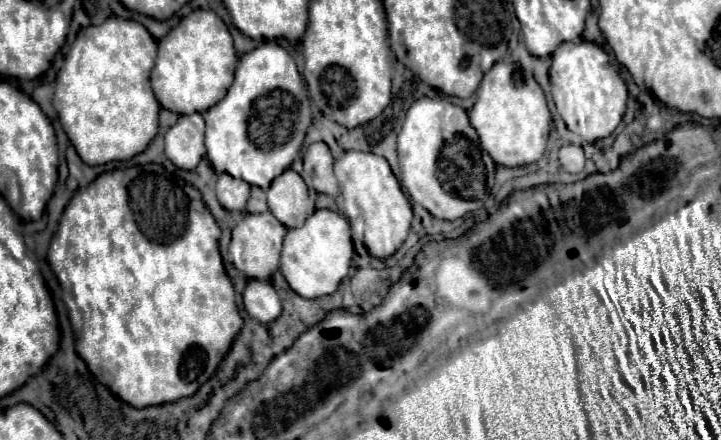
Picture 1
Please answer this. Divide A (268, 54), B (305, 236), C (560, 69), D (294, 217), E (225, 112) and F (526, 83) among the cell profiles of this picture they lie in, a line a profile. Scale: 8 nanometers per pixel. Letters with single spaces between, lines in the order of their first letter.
A E
B
C
D
F

